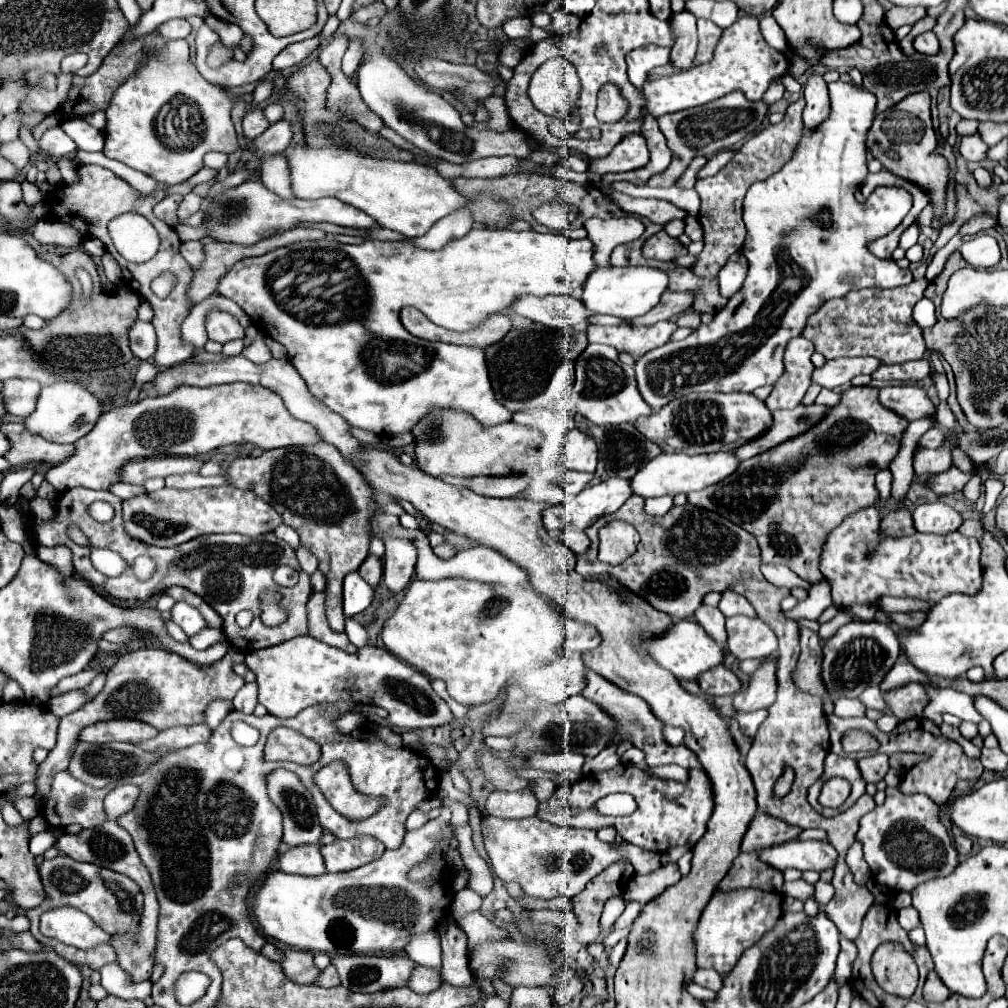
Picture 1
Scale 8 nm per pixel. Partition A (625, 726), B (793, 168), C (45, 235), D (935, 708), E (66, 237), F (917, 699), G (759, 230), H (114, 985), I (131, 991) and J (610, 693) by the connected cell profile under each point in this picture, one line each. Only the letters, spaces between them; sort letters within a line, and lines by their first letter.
A J
B G
C E
D
F
H I

